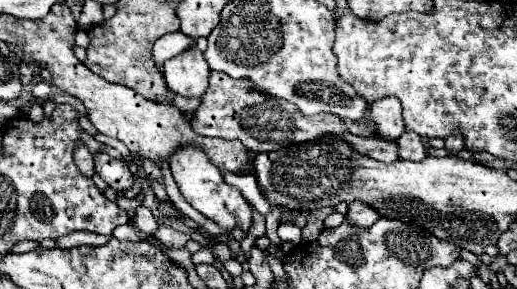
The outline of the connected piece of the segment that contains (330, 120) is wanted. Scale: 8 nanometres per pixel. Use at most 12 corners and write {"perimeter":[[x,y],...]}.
{"perimeter":[[211,72],[191,128],[253,152],[323,136],[395,162],[397,144],[305,116],[249,80]]}

